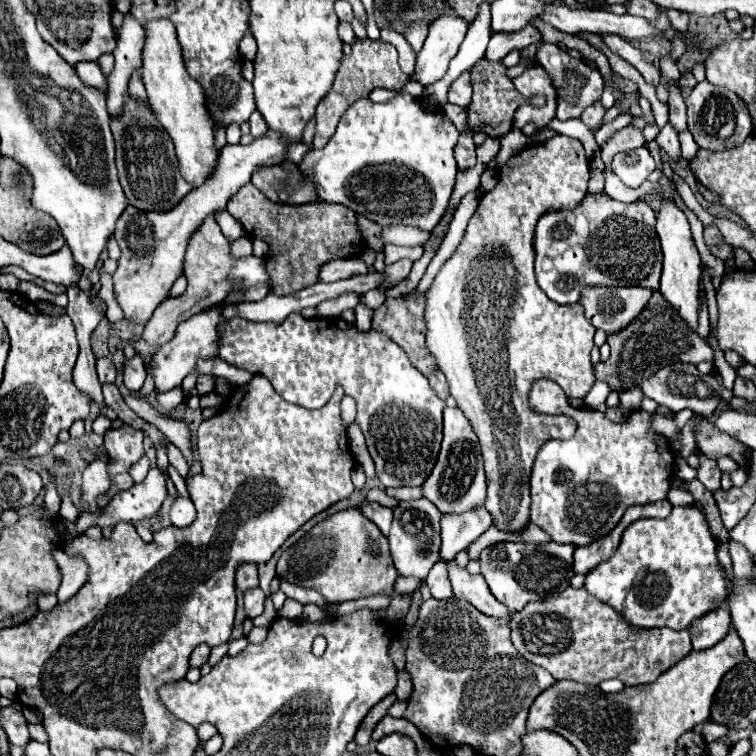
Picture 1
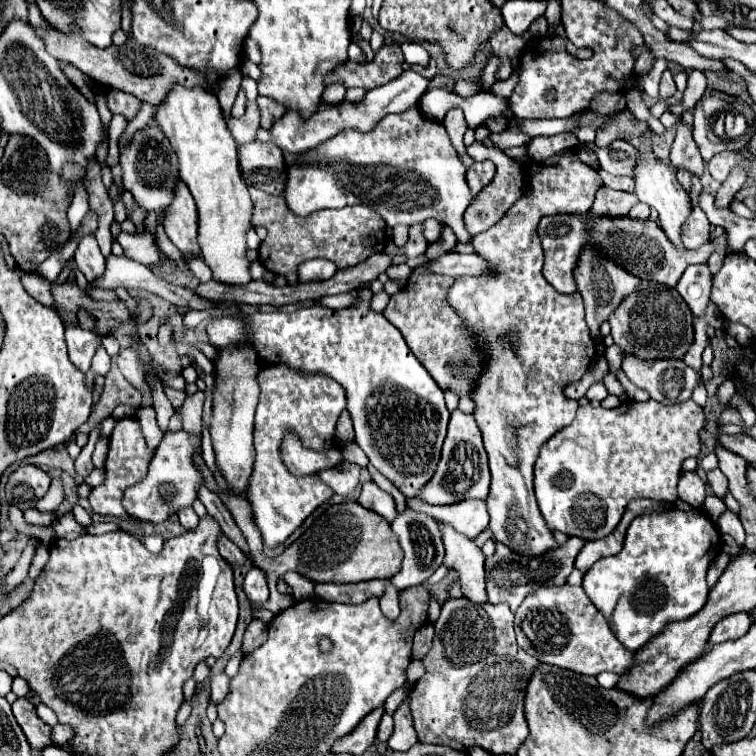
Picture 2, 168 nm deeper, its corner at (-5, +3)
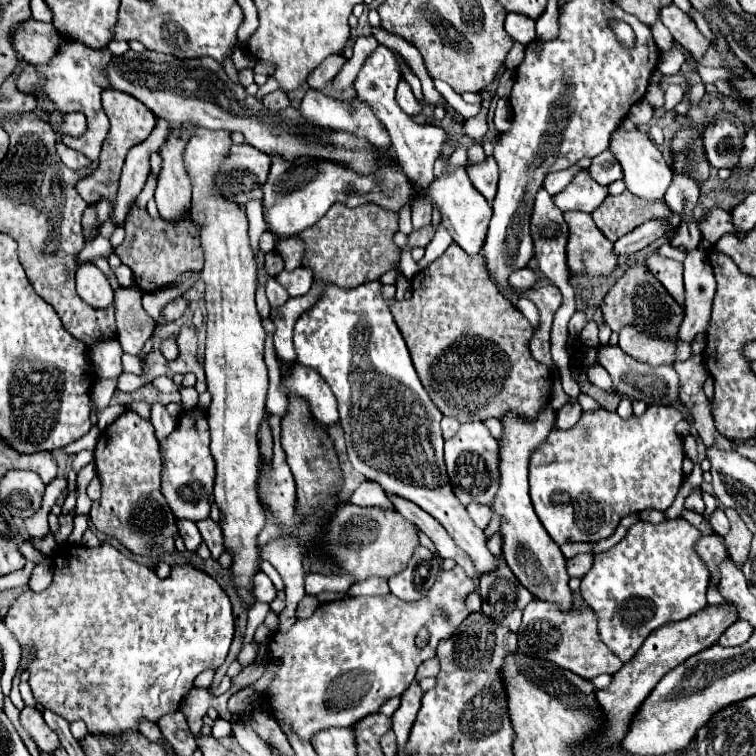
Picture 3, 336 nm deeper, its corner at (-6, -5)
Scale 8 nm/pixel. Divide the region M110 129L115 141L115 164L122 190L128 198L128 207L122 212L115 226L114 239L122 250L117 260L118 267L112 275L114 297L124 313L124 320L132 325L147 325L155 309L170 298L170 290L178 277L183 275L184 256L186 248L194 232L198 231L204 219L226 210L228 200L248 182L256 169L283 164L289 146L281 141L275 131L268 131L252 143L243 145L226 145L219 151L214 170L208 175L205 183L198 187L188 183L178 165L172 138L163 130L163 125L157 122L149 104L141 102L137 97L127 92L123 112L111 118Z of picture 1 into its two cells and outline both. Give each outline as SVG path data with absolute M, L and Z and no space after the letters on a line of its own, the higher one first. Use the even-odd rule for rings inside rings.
M127 92L123 112L111 118L110 129L115 141L115 164L122 190L129 204L146 212L171 211L195 186L188 183L178 165L172 138L157 122L149 104Z
M270 130L250 144L228 144L219 151L214 170L205 183L195 187L171 211L146 212L128 204L116 223L113 235L122 250L112 280L114 297L122 308L124 320L132 325L147 325L160 303L170 298L176 279L183 275L186 248L204 219L225 211L228 200L240 187L251 182L256 169L283 164L288 148L280 135Z

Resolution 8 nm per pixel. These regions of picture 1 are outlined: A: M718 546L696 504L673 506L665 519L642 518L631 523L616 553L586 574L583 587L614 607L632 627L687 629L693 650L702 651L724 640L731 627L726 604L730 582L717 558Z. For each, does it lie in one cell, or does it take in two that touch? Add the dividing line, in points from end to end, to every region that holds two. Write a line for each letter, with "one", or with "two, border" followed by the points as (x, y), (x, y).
A: two, border (725, 603), (701, 614), (686, 628)

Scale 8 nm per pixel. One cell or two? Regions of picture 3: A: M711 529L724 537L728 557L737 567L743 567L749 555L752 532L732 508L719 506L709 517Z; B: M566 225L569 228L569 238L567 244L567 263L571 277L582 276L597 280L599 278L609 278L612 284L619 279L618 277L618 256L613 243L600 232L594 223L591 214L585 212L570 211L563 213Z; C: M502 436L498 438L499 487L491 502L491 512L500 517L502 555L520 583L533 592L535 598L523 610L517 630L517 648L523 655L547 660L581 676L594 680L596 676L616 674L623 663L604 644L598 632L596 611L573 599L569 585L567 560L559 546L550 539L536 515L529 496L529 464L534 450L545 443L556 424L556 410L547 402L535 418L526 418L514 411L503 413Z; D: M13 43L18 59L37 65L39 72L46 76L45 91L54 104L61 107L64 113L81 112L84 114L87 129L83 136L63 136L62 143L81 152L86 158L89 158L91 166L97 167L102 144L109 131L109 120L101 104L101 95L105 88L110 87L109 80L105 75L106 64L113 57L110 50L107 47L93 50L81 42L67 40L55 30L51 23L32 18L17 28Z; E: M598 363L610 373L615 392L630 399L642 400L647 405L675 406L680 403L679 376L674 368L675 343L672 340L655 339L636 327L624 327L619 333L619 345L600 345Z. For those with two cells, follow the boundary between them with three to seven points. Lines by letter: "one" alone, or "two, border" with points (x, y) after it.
A: two, border (723, 508), (723, 512), (730, 524), (730, 529), (725, 537)
B: one
C: two, border (535, 598), (553, 600), (563, 608), (566, 608), (573, 599)
D: two, border (66, 39), (64, 45), (48, 62), (37, 65)
E: two, border (619, 345), (623, 351), (645, 363), (673, 365)

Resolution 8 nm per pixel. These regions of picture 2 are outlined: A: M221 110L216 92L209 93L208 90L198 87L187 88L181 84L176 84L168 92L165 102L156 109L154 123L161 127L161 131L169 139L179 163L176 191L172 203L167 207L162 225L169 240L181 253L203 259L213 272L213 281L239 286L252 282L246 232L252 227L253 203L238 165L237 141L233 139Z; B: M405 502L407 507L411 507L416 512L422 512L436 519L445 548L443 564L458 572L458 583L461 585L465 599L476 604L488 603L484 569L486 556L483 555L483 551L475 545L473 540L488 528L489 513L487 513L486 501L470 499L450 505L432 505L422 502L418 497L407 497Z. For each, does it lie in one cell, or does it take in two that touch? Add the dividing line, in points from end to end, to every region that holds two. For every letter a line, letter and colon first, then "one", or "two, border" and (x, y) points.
A: two, border (179, 179), (188, 189), (196, 207), (196, 239), (200, 255)
B: two, border (436, 519), (448, 523), (472, 539)

